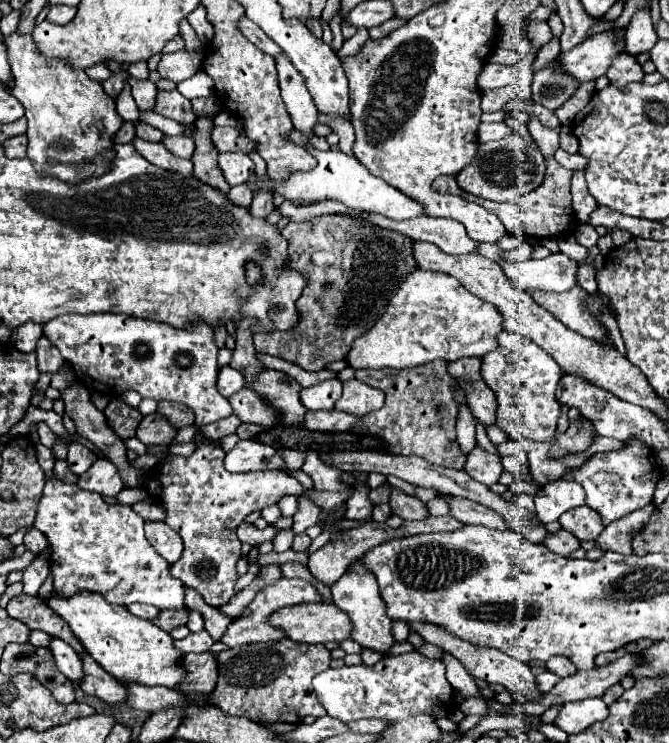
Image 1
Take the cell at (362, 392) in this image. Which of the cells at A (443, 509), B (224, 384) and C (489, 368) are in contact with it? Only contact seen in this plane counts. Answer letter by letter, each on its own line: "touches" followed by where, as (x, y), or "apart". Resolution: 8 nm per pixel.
A: apart
B: apart
C: apart

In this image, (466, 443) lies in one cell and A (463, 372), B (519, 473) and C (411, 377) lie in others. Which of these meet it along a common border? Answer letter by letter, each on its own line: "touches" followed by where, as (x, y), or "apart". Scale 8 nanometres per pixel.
A: touches (471, 414)
B: apart
C: touches (456, 433)

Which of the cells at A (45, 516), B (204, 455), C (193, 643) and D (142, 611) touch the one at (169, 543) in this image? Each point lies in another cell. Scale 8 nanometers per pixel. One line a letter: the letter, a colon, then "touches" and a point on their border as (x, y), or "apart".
A: touches (153, 546)
B: touches (179, 537)
C: apart
D: apart

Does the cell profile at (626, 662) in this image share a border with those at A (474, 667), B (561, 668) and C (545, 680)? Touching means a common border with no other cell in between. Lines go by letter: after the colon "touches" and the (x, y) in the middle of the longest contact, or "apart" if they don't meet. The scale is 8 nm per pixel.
A: touches (532, 699)
B: touches (568, 675)
C: touches (551, 688)

